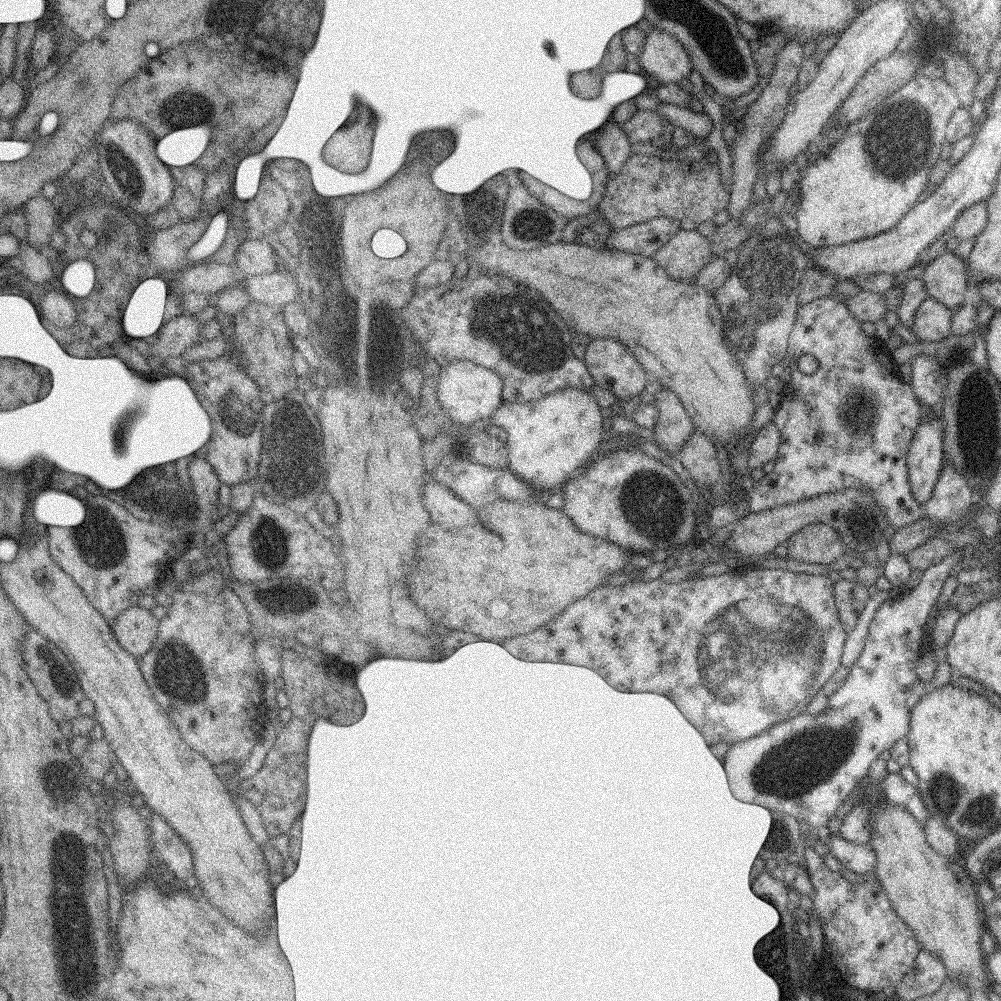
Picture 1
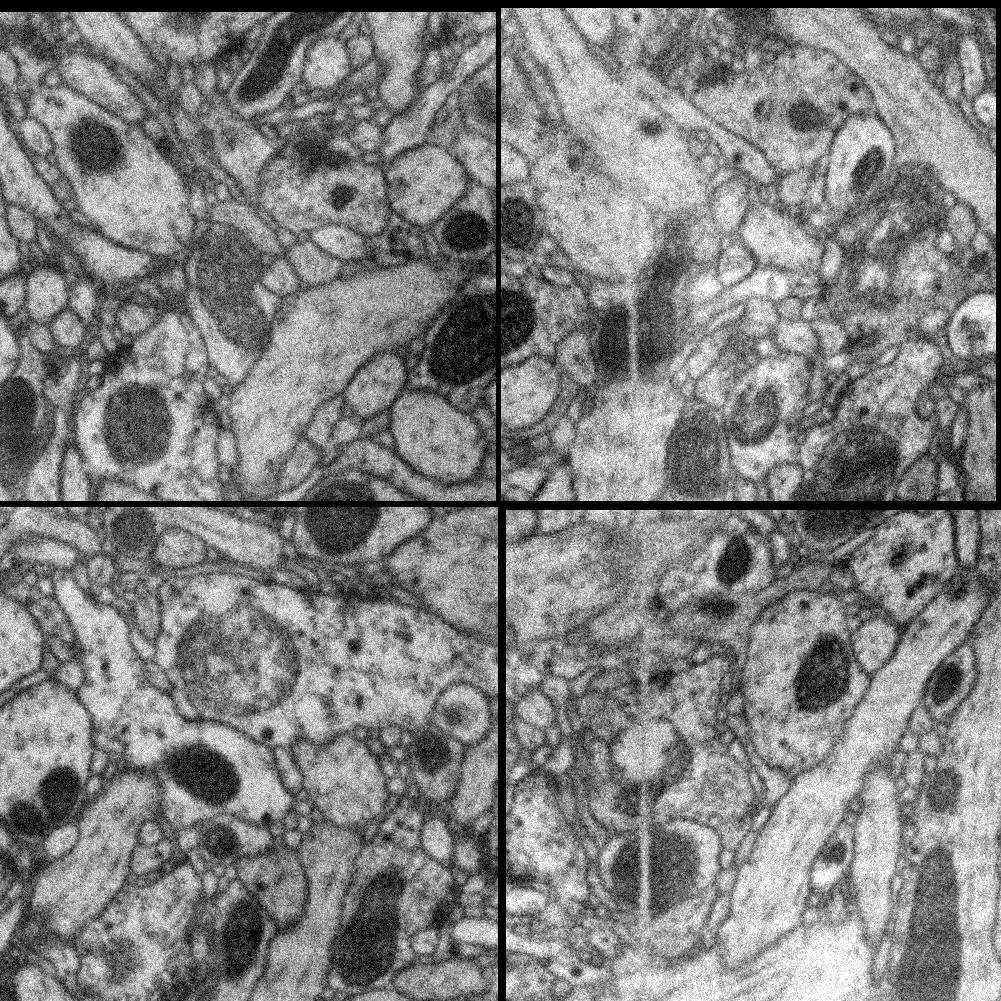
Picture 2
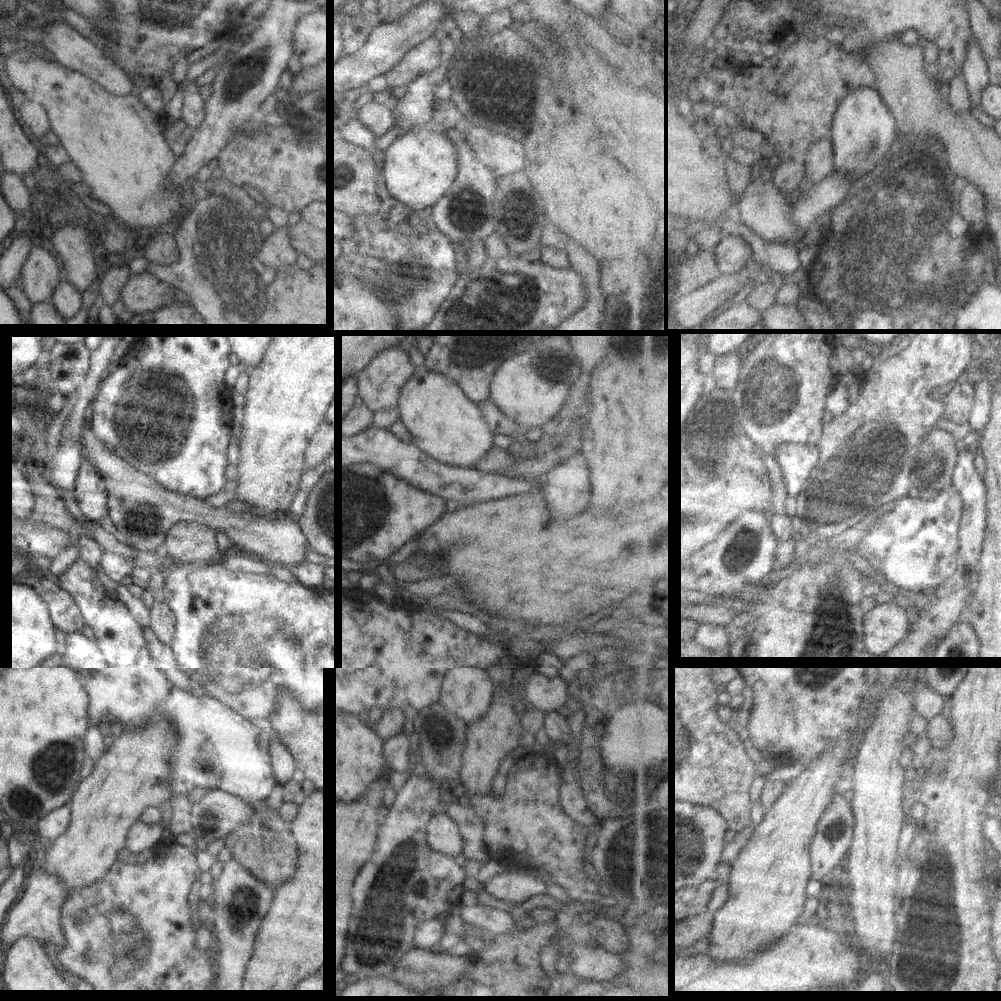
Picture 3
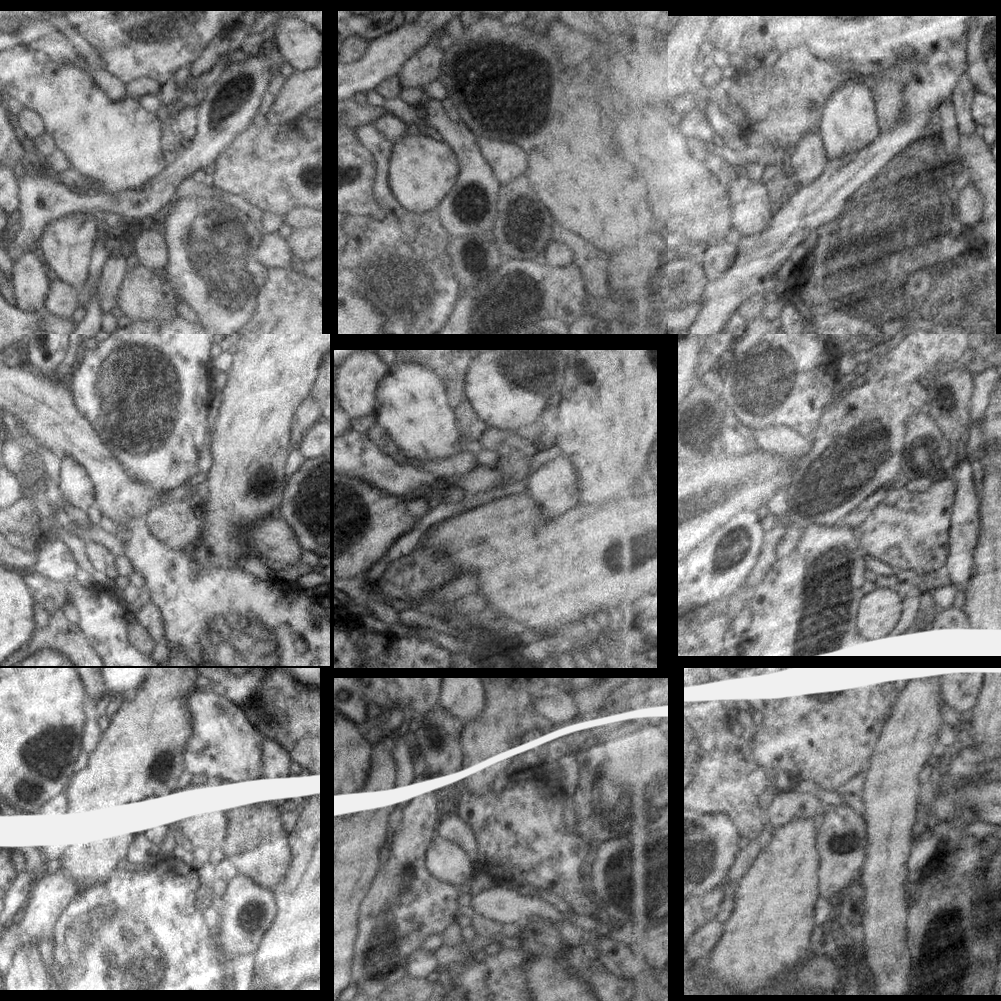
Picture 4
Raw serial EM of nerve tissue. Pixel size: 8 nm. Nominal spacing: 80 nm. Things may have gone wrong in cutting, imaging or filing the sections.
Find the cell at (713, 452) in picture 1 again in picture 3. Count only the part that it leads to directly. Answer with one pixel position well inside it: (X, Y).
(325, 437)

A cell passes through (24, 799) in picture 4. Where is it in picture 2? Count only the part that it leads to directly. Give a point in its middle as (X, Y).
(41, 741)

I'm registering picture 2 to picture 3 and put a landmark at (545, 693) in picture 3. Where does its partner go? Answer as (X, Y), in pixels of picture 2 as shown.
(548, 707)

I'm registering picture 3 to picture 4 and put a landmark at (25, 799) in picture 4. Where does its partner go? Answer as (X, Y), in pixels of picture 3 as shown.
(30, 811)

